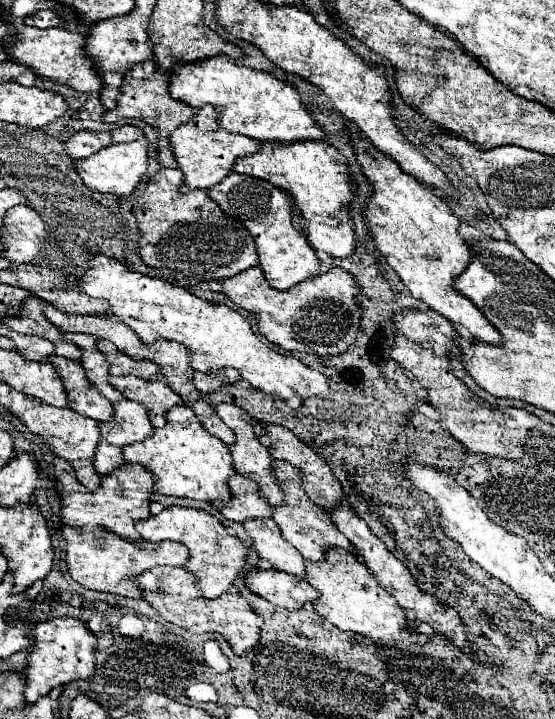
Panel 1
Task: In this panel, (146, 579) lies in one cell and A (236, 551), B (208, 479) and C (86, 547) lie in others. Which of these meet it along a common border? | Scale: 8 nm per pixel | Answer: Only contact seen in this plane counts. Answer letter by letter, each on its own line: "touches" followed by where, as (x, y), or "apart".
A: touches (199, 587)
B: apart
C: touches (150, 569)

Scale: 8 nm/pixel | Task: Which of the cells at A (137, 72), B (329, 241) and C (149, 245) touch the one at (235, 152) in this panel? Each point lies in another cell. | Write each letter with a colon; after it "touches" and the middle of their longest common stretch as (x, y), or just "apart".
A: touches (173, 131)
B: touches (244, 155)
C: touches (183, 181)

